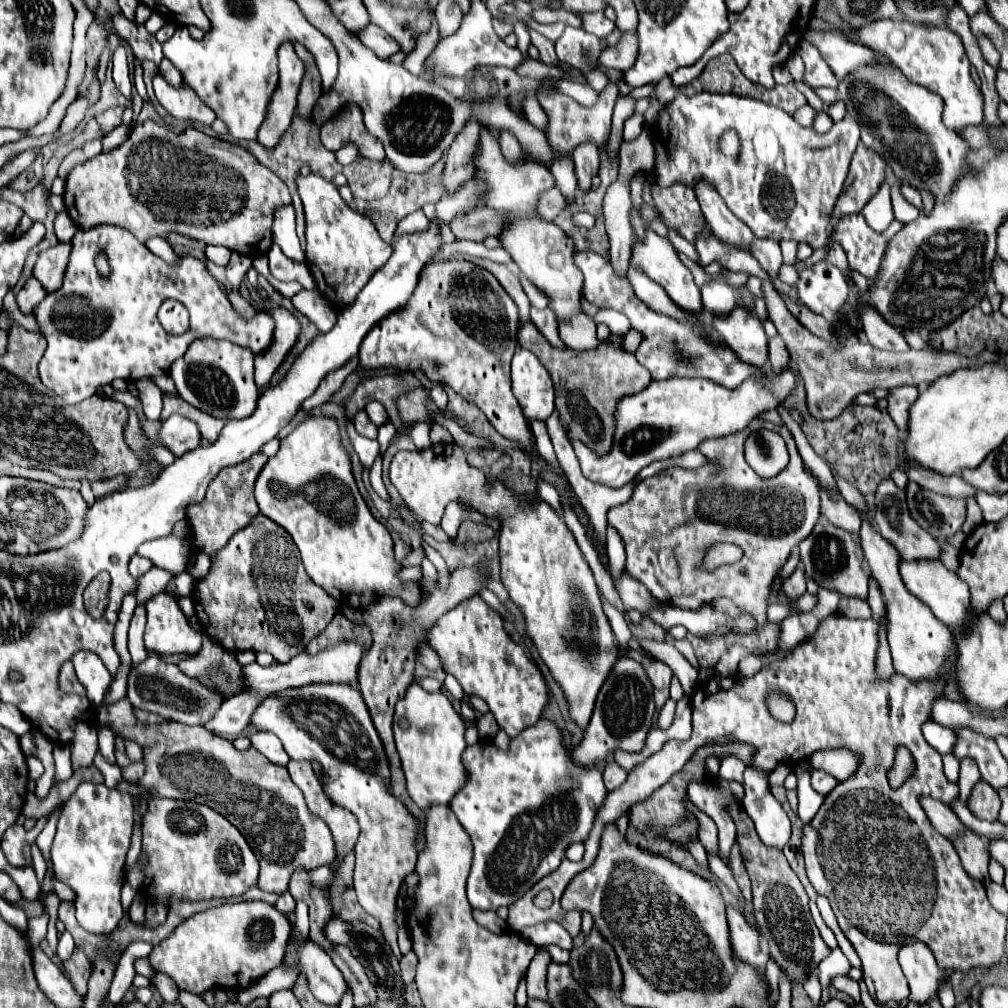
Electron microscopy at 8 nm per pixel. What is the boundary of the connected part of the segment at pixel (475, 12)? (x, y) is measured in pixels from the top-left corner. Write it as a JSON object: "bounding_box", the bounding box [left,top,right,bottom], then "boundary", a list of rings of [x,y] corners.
{"bounding_box":[426,1,526,77],"boundary":[[[472,1],[472,9],[470,13],[464,15],[460,29],[442,39],[436,47],[436,51],[426,59],[426,67],[430,71],[440,71],[446,77],[468,77],[470,71],[478,65],[490,65],[490,67],[508,67],[508,69],[516,69],[518,65],[522,65],[526,61],[526,55],[520,53],[516,47],[508,47],[492,29],[492,15],[486,9],[486,5],[482,1]]]}

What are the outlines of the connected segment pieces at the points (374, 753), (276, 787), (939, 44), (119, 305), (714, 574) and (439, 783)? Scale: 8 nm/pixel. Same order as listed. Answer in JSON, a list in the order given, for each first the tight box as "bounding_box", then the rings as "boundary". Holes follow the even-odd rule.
[{"bounding_box":[250,685,418,960],"boundary":[[[304,685],[296,689],[286,689],[280,693],[268,695],[264,701],[260,701],[250,717],[250,727],[256,727],[260,731],[270,731],[274,733],[290,759],[298,761],[316,761],[322,765],[322,779],[324,779],[324,791],[334,805],[340,805],[348,811],[352,811],[358,817],[360,823],[360,837],[356,843],[356,869],[354,869],[354,889],[358,895],[360,905],[364,907],[366,913],[374,915],[380,925],[384,937],[388,937],[388,944],[392,952],[400,960],[402,953],[398,946],[396,925],[396,899],[400,885],[404,881],[404,875],[408,875],[416,867],[416,831],[418,823],[410,815],[410,811],[402,805],[400,799],[392,797],[388,793],[388,783],[390,783],[390,769],[388,769],[388,757],[384,753],[382,741],[372,725],[370,713],[364,705],[364,699],[360,691],[352,685]]]},{"bounding_box":[92,699,336,895],"boundary":[[[128,699],[96,709],[92,723],[108,725],[116,735],[128,737],[142,747],[146,773],[140,785],[154,791],[156,797],[190,799],[226,817],[244,835],[260,861],[258,887],[262,891],[280,895],[288,889],[290,875],[296,869],[304,867],[310,871],[334,861],[336,853],[328,825],[310,815],[286,767],[268,761],[256,749],[238,751],[228,739],[212,735],[204,727],[188,727],[182,723],[144,727],[136,721],[134,707]]]},{"bounding_box":[860,19,982,131],"boundary":[[[882,19],[860,29],[860,41],[882,51],[910,81],[926,87],[944,101],[942,121],[952,131],[962,131],[968,125],[982,123],[982,93],[970,77],[970,61],[964,43],[946,27],[914,25],[902,19]]]},{"bounding_box":[32,225,274,405],"boundary":[[[96,225],[88,231],[80,229],[74,235],[62,287],[56,289],[56,293],[48,293],[44,301],[32,309],[32,315],[48,341],[40,361],[40,379],[52,393],[62,397],[66,405],[76,405],[92,397],[98,387],[110,385],[114,379],[138,381],[140,377],[152,379],[156,373],[168,373],[170,365],[200,337],[228,339],[240,347],[248,347],[254,355],[264,353],[274,339],[272,315],[268,311],[256,311],[250,321],[240,317],[220,283],[208,273],[204,261],[186,255],[186,265],[182,257],[178,267],[174,267],[150,253],[130,231],[114,225]],[[102,253],[110,263],[108,277],[102,277],[94,263]],[[104,297],[108,301],[106,305],[102,305]],[[166,299],[176,299],[188,309],[188,333],[178,337],[166,333],[158,323],[156,313]],[[100,311],[110,315],[108,321],[100,317]]]},{"bounding_box":[608,419,820,627],"boundary":[[[756,419],[752,421],[752,425],[748,425],[748,429],[740,433],[704,441],[698,447],[698,451],[708,459],[704,467],[698,467],[694,471],[684,471],[684,469],[662,471],[660,475],[640,481],[630,501],[608,509],[608,525],[614,527],[624,541],[626,573],[638,579],[640,583],[644,583],[646,589],[660,603],[696,611],[718,597],[728,597],[740,607],[740,611],[752,615],[758,621],[758,627],[766,623],[766,609],[768,609],[766,601],[770,597],[770,583],[784,567],[792,549],[812,533],[820,517],[820,497],[818,497],[818,485],[802,469],[802,457],[786,425],[778,427],[768,423],[768,429],[778,431],[784,437],[790,453],[788,467],[772,479],[762,479],[752,471],[752,467],[744,459],[744,441],[748,433],[754,433],[762,427],[766,427],[766,423]],[[712,543],[734,543],[742,549],[744,555],[740,561],[732,565],[720,565],[714,571],[706,571],[702,569],[702,559]]]},{"bounding_box":[392,683,466,809],"boundary":[[[412,683],[406,695],[396,703],[392,729],[412,801],[420,809],[430,809],[432,805],[448,805],[466,781],[466,771],[460,761],[462,751],[466,749],[466,727],[448,697],[442,691],[428,693],[418,683]]]}]

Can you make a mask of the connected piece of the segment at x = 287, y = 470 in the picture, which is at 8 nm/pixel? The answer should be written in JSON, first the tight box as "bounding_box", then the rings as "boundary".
{"bounding_box":[254,415,420,609],"boundary":[[[308,415],[306,421],[302,421],[302,423],[300,423],[300,425],[298,425],[282,443],[280,443],[278,453],[276,453],[272,459],[266,461],[262,473],[258,475],[254,495],[256,495],[256,499],[258,499],[260,513],[264,513],[266,517],[270,517],[270,519],[276,521],[278,525],[282,525],[282,527],[292,535],[294,543],[296,543],[298,549],[300,549],[300,555],[302,555],[302,561],[304,561],[304,567],[306,567],[306,573],[310,575],[310,579],[312,579],[316,585],[320,585],[326,593],[330,593],[336,601],[340,601],[340,605],[350,605],[350,607],[354,607],[354,609],[366,609],[370,603],[374,603],[376,599],[380,599],[380,597],[384,597],[384,595],[402,597],[404,603],[406,603],[406,605],[412,605],[412,607],[416,607],[416,605],[420,603],[420,589],[418,589],[414,583],[400,583],[400,581],[398,581],[398,575],[396,575],[396,573],[400,571],[400,565],[398,565],[396,559],[394,559],[392,537],[390,537],[388,529],[372,517],[368,505],[364,503],[364,499],[362,499],[362,495],[360,495],[360,491],[358,491],[358,487],[356,487],[356,481],[354,481],[354,477],[352,477],[350,459],[348,459],[348,453],[346,453],[346,451],[342,449],[342,445],[340,445],[340,433],[338,433],[338,425],[336,425],[334,419],[328,419],[328,417],[312,417],[312,415]]]}

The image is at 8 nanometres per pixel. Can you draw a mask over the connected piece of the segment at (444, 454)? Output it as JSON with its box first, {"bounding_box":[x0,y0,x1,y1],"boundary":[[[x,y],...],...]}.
{"bounding_box":[389,445,618,727],"boundary":[[[433,445],[424,450],[398,451],[394,455],[389,468],[392,485],[402,495],[404,503],[410,507],[414,515],[420,519],[440,525],[444,509],[450,501],[466,501],[466,505],[474,511],[480,511],[486,517],[496,517],[500,521],[500,559],[502,559],[502,583],[508,589],[512,601],[522,609],[526,619],[526,629],[546,667],[550,669],[554,681],[560,685],[564,699],[568,703],[568,715],[578,727],[586,727],[594,709],[596,695],[608,677],[612,665],[618,659],[616,637],[610,629],[610,623],[602,611],[600,593],[594,581],[594,575],[582,557],[580,547],[576,545],[574,535],[562,521],[562,517],[542,499],[538,497],[520,497],[504,483],[494,481],[488,483],[488,477],[482,469],[476,469],[464,457],[464,451],[454,449],[450,445]]]}

